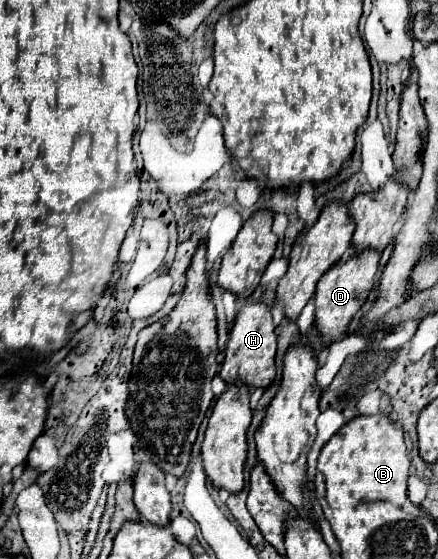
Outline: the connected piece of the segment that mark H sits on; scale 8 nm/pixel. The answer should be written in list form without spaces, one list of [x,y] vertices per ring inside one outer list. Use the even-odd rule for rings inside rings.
[[[237,297],[235,305],[237,315],[229,331],[229,343],[225,349],[225,361],[221,365],[219,377],[223,381],[267,387],[275,377],[275,351],[277,351],[277,335],[271,319],[271,309],[263,301],[255,301],[251,297]]]

